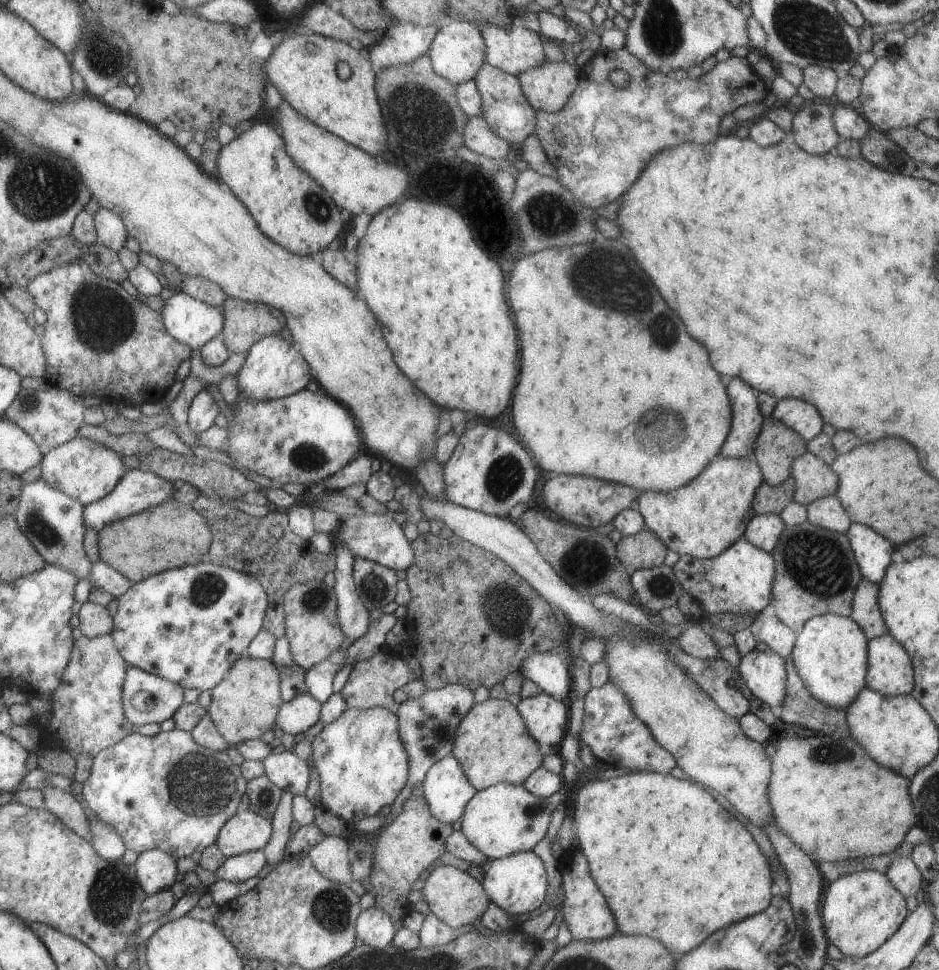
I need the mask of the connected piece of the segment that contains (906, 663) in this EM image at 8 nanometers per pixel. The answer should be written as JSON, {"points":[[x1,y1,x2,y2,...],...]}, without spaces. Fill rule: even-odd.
{"points":[[892,635,868,641,866,682,869,689,889,697,910,695,914,690,912,659]]}

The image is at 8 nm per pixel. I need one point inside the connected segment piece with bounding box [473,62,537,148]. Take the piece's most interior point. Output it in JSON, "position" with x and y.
{"position":[505,108]}

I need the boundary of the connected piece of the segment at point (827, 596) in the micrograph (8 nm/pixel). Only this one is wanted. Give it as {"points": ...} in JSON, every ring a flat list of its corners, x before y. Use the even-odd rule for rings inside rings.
{"points":[[809,520,787,526,772,556,776,563,776,576,771,604,776,616,795,633,798,634,808,620,818,615,834,613,851,616,853,594,863,576,846,533,817,527]]}

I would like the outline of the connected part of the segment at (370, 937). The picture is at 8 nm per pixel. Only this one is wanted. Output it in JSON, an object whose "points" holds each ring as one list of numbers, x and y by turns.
{"points":[[375,906,363,910,355,924,359,943,375,949,383,949,393,942,395,926,390,915]]}

